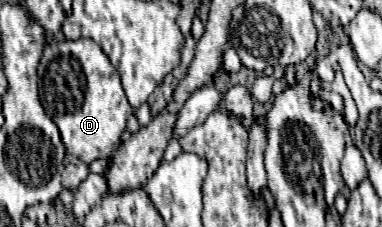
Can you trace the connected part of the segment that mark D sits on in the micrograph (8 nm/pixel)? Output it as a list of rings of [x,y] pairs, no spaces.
[[[92,39],[48,43],[38,65],[38,87],[42,107],[58,125],[62,143],[70,155],[76,155],[86,165],[90,165],[94,159],[108,159],[112,155],[112,151],[120,143],[120,135],[126,131],[126,119],[132,113],[132,107],[124,95],[118,71],[112,67],[104,51]]]

